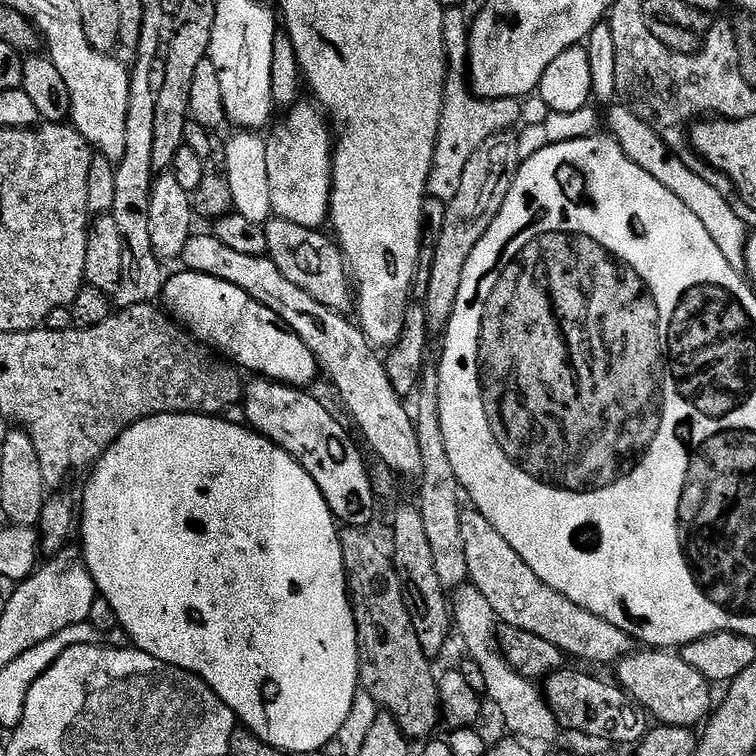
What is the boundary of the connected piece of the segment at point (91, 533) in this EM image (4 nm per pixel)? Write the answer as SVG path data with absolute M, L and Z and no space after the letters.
M171 412L165 416L151 416L145 420L139 420L137 424L127 428L105 450L101 460L96 461L90 475L92 477L89 478L88 485L84 488L84 508L82 504L82 515L78 520L78 536L84 539L82 555L96 583L97 593L103 600L110 602L110 606L114 606L117 625L124 629L136 651L150 654L170 666L181 668L198 678L202 678L202 682L206 682L206 686L210 686L210 690L214 690L214 694L218 694L218 698L222 698L222 702L226 702L226 706L230 706L230 710L236 715L237 721L243 727L251 730L258 738L262 738L262 742L266 742L275 748L280 748L285 754L292 754L292 752L319 753L331 739L339 737L342 730L342 722L346 722L346 714L350 714L350 706L354 702L360 683L360 651L358 650L352 602L348 598L348 575L342 562L342 546L340 545L338 521L332 515L326 498L322 498L322 490L318 490L314 478L310 478L310 474L306 474L304 467L290 453L276 445L273 440L268 440L265 436L261 436L259 432L244 424L232 424L219 415L198 416L195 414Z

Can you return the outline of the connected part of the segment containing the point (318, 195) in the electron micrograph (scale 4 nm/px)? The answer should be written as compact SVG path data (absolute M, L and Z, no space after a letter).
M307 103L293 104L283 113L284 121L271 129L272 137L269 135L266 140L266 174L270 174L273 213L286 222L320 230L330 220L334 136L321 109L315 103Z

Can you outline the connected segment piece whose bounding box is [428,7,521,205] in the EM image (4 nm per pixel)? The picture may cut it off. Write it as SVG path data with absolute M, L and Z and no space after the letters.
M463 7L445 8L442 30L444 31L444 45L448 55L448 77L444 83L442 118L438 122L434 162L430 166L428 196L447 205L461 188L461 179L462 174L465 173L466 162L469 162L474 152L491 135L515 129L521 123L521 101L517 98L483 100L480 96L473 94L469 81L466 79L469 66L468 33L470 22L466 18Z

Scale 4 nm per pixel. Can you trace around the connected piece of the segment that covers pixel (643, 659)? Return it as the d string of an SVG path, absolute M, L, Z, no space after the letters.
M634 650L615 665L614 680L653 721L660 724L693 729L714 708L713 685L705 676L698 674L698 670L690 666L690 662L686 662L672 650Z

